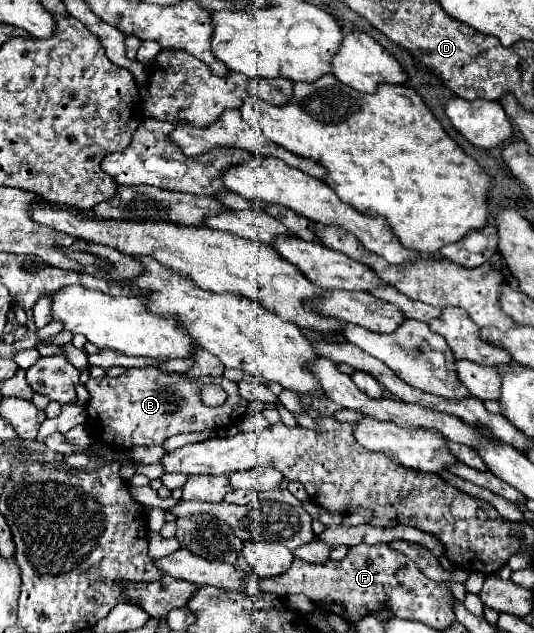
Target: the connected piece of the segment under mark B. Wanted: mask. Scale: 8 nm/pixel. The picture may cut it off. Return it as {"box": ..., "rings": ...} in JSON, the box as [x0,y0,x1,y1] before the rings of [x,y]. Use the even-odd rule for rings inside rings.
{"box":[86,367,248,449],"rings":[[[158,367],[128,369],[120,377],[88,379],[86,389],[90,398],[86,413],[90,433],[102,443],[132,449],[136,445],[162,445],[164,439],[178,433],[236,425],[248,407],[248,401],[240,395],[238,385],[234,381],[228,381],[226,377],[214,377],[214,383],[226,391],[228,399],[220,407],[208,407],[200,399],[204,381],[204,377],[188,379],[184,373],[166,373]]]}

